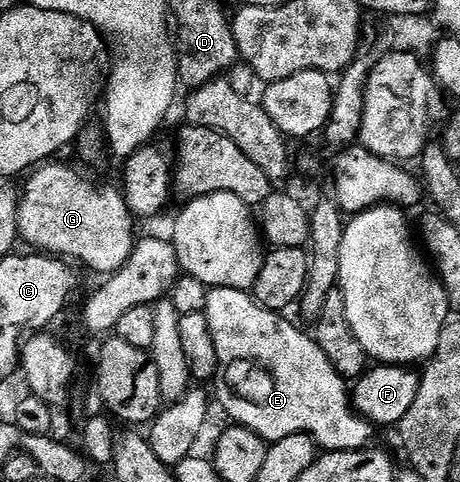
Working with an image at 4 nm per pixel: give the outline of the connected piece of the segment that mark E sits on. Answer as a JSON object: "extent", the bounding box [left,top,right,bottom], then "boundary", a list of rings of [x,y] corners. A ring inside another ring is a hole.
{"extent":[207,287,373,453],"boundary":[[[229,287],[208,288],[207,290],[207,322],[209,323],[209,331],[213,335],[213,347],[217,347],[217,363],[219,369],[215,372],[213,388],[215,388],[215,397],[219,400],[219,405],[232,418],[230,419],[236,425],[244,425],[249,431],[253,431],[256,435],[263,438],[264,441],[270,443],[280,441],[289,435],[297,435],[298,433],[308,433],[314,440],[320,450],[328,453],[341,453],[352,449],[366,449],[372,444],[371,432],[373,426],[371,422],[360,417],[355,411],[354,405],[351,403],[351,395],[349,385],[345,378],[333,367],[333,363],[329,363],[329,358],[325,356],[325,351],[321,351],[321,347],[315,341],[314,336],[310,332],[307,333],[303,329],[298,329],[291,321],[286,321],[282,312],[267,309],[264,305],[259,304],[254,296],[245,289],[230,289]]]}

